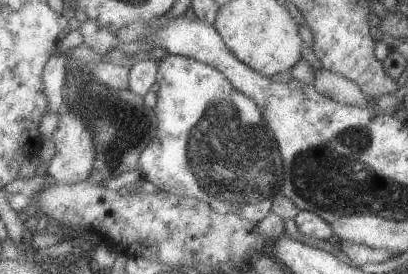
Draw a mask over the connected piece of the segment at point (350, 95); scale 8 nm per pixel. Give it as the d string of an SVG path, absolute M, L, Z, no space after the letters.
M327 69L315 70L315 82L313 85L323 96L329 96L331 100L339 104L347 104L365 108L369 104L369 99L359 84Z

